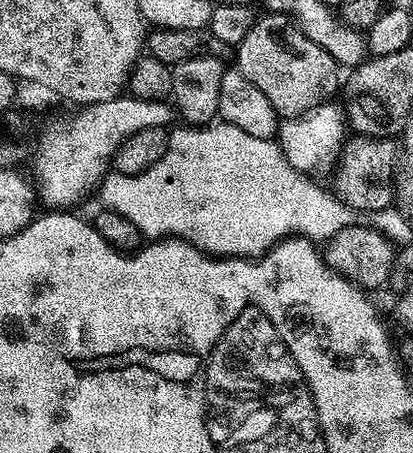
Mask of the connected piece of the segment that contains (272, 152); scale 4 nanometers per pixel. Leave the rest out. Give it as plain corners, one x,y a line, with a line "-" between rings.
223,120
184,129
188,130
169,133
165,155
152,167
140,175
109,172
98,187
103,209
126,216
126,220
131,220
144,233
145,239
180,238
209,256
252,260
267,254
289,236
327,240
343,226
357,221
357,211
325,187
324,191
316,183
319,181
291,166
279,141
250,136
250,132
242,132
242,128
234,128
234,124

